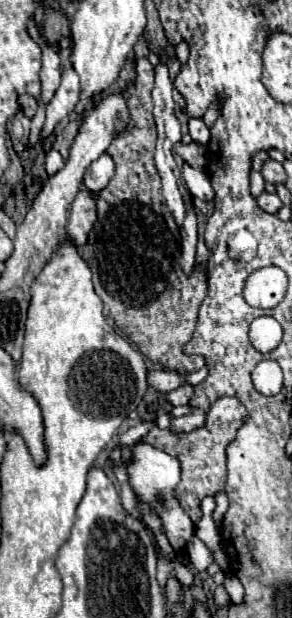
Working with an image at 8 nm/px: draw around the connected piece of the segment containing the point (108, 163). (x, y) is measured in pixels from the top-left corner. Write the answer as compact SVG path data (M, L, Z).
M105 152L101 154L95 162L91 162L85 170L85 178L83 182L87 184L87 188L91 188L91 192L97 192L97 190L103 190L107 186L107 182L111 180L115 172L115 162L113 158Z

